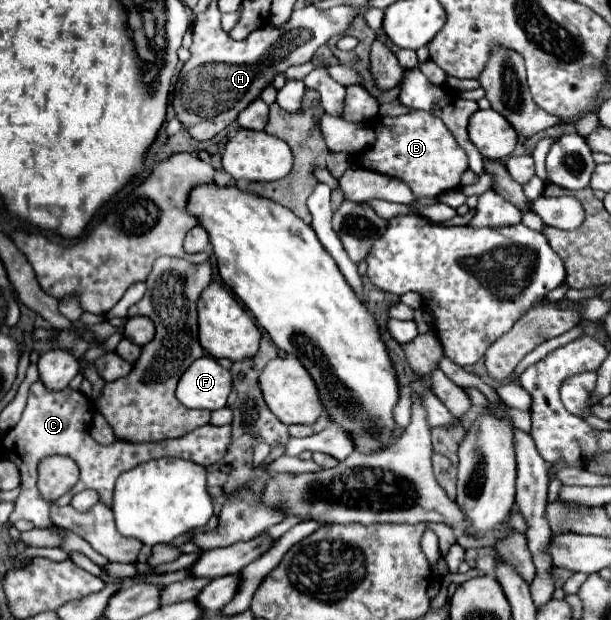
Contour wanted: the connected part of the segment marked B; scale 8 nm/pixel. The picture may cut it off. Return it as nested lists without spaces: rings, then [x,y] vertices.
[[[411,110],[399,117],[375,117],[377,139],[369,147],[361,161],[369,169],[379,171],[389,177],[399,177],[409,185],[415,197],[437,197],[443,191],[457,189],[461,175],[469,169],[467,153],[457,145],[455,137],[449,133],[443,121],[422,110]]]

